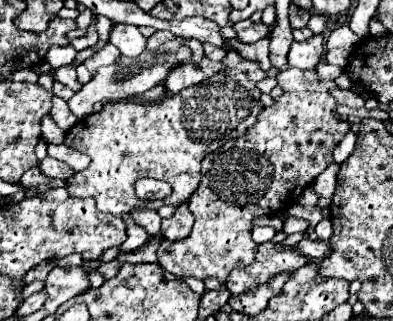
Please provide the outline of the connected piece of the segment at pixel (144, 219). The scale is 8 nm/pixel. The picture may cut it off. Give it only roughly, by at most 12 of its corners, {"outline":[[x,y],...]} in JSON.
{"outline":[[134,209],[132,219],[152,237],[162,217],[150,209]]}

